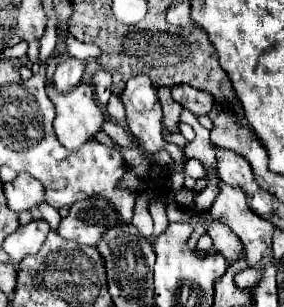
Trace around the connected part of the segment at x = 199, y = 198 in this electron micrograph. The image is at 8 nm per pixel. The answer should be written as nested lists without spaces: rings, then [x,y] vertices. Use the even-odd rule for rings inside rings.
[[[216,168],[210,172],[209,176],[210,180],[205,189],[194,197],[195,204],[201,210],[211,207],[218,194],[217,184],[218,182],[222,182],[222,178],[220,178],[220,174],[218,174]]]

